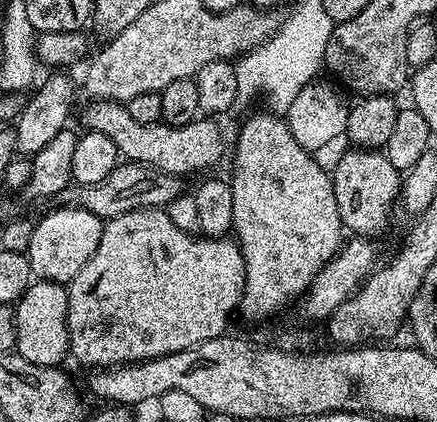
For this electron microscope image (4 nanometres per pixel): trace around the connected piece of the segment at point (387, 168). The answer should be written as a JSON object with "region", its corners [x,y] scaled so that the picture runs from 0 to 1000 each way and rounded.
{"region":[[[817,351],[794,353],[794,365],[767,389],[760,400],[764,427],[764,453],[769,455],[769,493],[778,502],[778,521],[785,538],[810,559],[858,559],[892,526],[892,486],[913,476],[920,445],[922,415],[897,386],[874,355],[822,355]]]}

